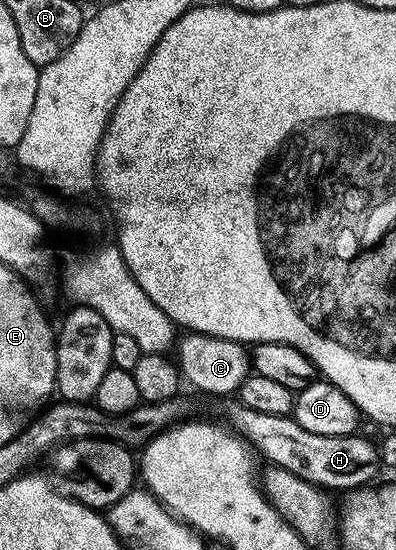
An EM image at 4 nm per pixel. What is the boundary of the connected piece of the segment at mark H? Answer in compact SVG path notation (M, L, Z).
M232 401L228 407L227 426L249 443L257 456L268 458L274 467L281 467L315 487L329 492L351 492L373 482L376 467L380 465L380 453L377 444L362 437L363 434L343 435L342 437L322 437L322 433L310 433L302 429L295 419L288 415L271 416L247 408L239 401Z

